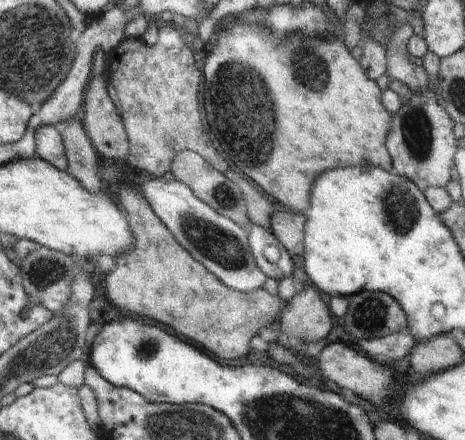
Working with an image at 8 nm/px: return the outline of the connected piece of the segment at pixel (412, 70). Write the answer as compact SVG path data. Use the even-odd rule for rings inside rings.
M400 24L396 28L396 36L388 40L386 46L386 74L391 79L402 81L412 94L426 92L430 86L430 78L422 65L416 65L408 60L407 43L414 29L410 24Z

